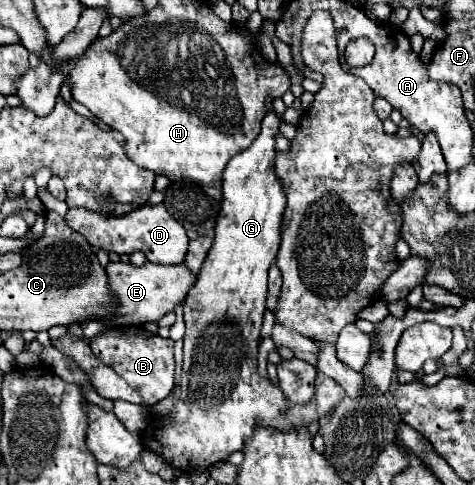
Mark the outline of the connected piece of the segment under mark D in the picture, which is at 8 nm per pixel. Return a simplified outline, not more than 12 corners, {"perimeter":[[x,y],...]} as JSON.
{"perimeter":[[162,204],[124,216],[70,208],[64,218],[92,246],[138,250],[182,264],[186,230]]}

